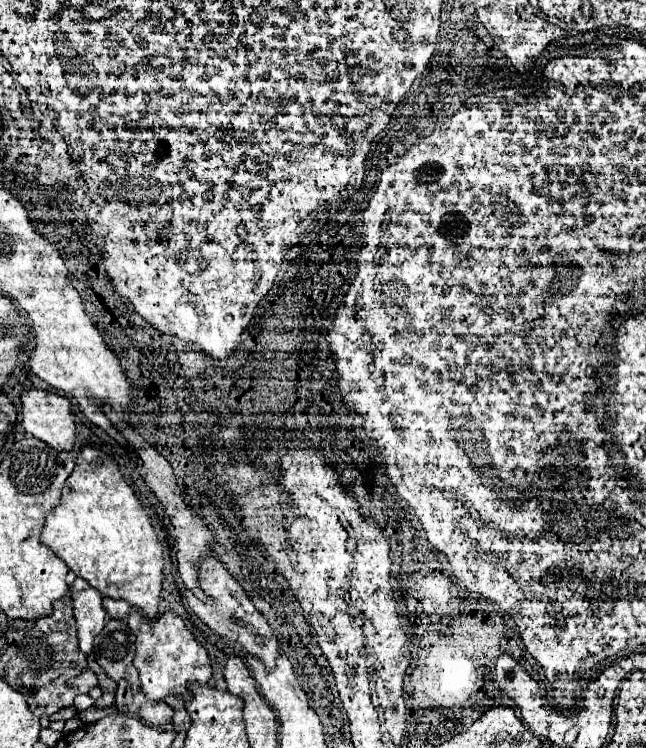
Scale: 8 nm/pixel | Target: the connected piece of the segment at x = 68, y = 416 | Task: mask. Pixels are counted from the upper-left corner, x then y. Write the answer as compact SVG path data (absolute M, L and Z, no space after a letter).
M31 389L21 393L21 403L21 423L29 435L45 441L57 451L71 451L75 447L77 425L67 397Z

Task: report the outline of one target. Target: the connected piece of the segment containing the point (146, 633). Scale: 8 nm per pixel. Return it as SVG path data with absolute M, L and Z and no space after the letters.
M139 611L131 613L129 615L129 629L135 633L137 641L137 649L135 649L135 667L139 669L139 679L141 679L141 691L147 695L147 699L165 699L169 693L175 693L175 695L181 695L183 699L189 699L189 693L187 693L187 685L197 681L197 683L207 683L213 675L213 669L211 669L211 659L209 659L209 653L197 643L197 639L193 637L193 633L187 629L185 621L173 613L173 611L165 611L157 621L155 619L145 619L145 615L141 615Z

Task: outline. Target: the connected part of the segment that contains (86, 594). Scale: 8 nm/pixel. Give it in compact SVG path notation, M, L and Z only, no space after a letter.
M75 579L71 585L73 615L77 619L77 639L83 653L93 649L93 639L103 631L107 611L103 607L103 597L97 589L89 587L83 579Z

